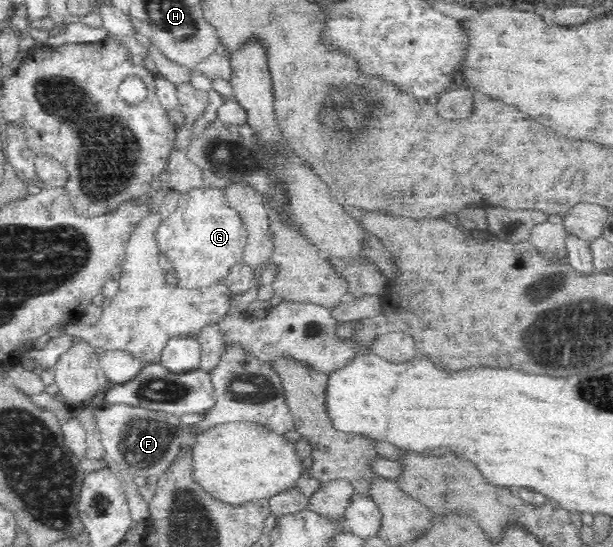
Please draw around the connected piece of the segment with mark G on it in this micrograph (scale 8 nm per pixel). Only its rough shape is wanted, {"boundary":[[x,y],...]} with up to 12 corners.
{"boundary":[[219,188],[181,195],[155,238],[178,284],[241,261],[242,217]]}

